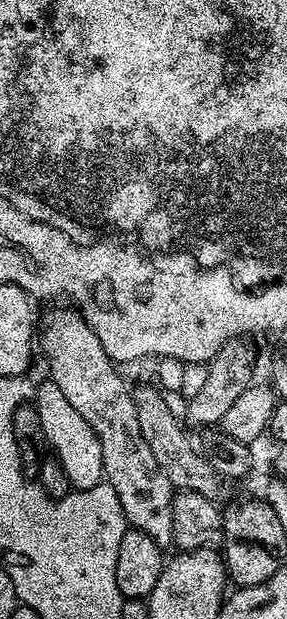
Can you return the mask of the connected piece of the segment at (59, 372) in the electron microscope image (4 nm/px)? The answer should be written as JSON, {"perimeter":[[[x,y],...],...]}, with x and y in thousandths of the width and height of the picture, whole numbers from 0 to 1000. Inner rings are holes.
{"perimeter":[[[233,498],[237,501],[178,501],[150,514],[150,572],[164,577],[164,591],[178,596],[171,604],[174,616],[192,617],[199,627],[213,627],[213,635],[240,646],[240,651],[254,653],[254,658],[268,662],[272,670],[286,674],[310,685],[314,691],[324,691],[324,698],[338,704],[338,711],[352,717],[352,737],[359,738],[359,763],[366,767],[366,777],[394,788],[394,795],[408,795],[408,808],[422,808],[422,821],[429,822],[429,832],[443,837],[446,851],[505,859],[505,866],[519,866],[551,879],[561,885],[592,884],[603,876],[603,814],[599,806],[613,801],[613,793],[596,785],[585,771],[571,763],[561,763],[557,751],[544,748],[544,740],[519,730],[519,722],[505,717],[505,709],[491,704],[488,687],[477,685],[477,667],[467,658],[467,646],[460,643],[460,632],[443,627],[429,619],[429,611],[411,604],[404,586],[387,583],[387,578],[366,569],[366,562],[352,562],[352,549],[338,549],[338,543],[310,530],[310,523],[289,515],[289,512],[268,506],[258,499]]]}

